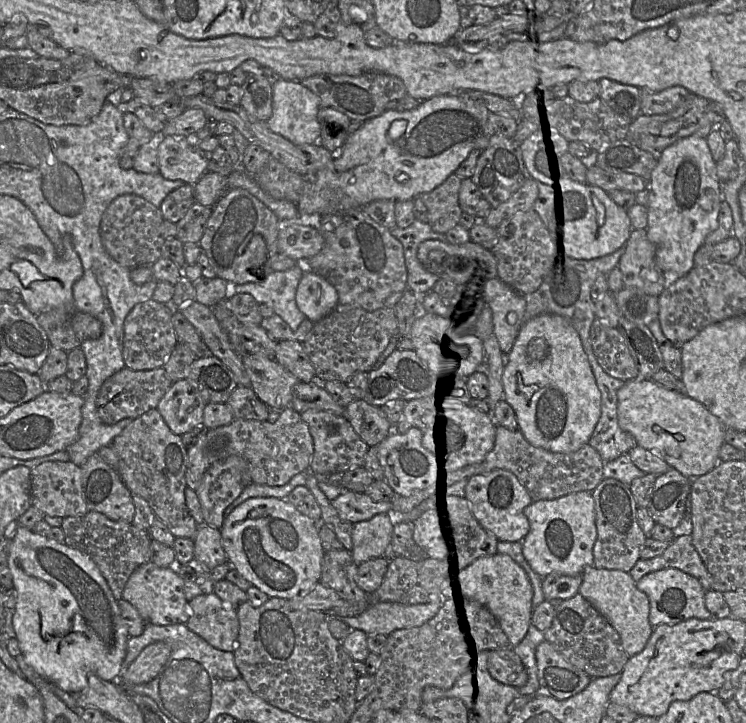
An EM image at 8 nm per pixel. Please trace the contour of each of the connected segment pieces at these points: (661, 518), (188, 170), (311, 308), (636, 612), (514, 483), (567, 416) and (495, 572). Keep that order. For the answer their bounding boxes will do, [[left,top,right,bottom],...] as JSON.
[[646,468,692,529],[157,136,210,185],[296,269,339,322],[579,566,653,657],[464,469,534,542],[502,314,601,453],[459,553,533,649]]

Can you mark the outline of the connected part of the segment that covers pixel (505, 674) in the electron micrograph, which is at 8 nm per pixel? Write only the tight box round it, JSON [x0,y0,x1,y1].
[487,649,528,688]

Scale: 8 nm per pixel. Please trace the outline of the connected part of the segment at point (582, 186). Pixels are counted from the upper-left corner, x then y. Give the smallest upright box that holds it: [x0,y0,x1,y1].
[544,177,632,260]

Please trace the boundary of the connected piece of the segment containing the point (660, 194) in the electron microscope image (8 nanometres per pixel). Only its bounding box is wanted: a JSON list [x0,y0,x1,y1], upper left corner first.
[647,136,723,275]

